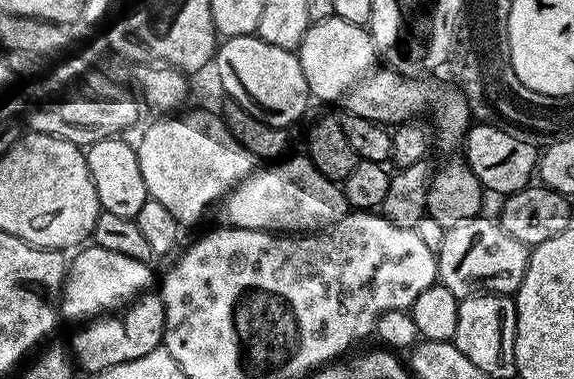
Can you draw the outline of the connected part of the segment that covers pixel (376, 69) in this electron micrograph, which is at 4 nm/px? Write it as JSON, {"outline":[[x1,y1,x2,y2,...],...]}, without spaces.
{"outline":[[334,17,312,23,302,40,298,57,313,99,321,98,332,106,341,106,341,111,385,124,415,119,432,102,439,141,441,138,444,142,459,143,468,133,470,102,468,108,465,95,459,89,436,91,423,77,406,78,394,70,382,68,371,33,363,26,350,24,350,20]]}

